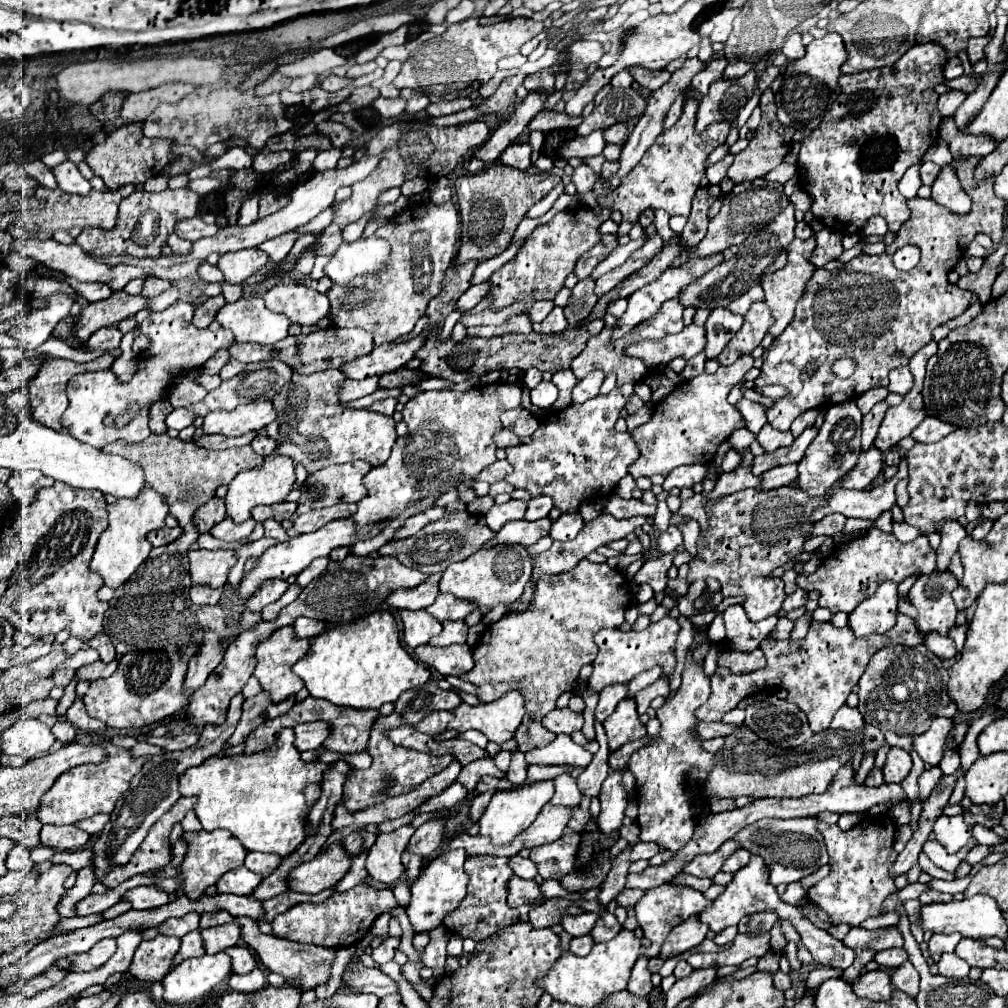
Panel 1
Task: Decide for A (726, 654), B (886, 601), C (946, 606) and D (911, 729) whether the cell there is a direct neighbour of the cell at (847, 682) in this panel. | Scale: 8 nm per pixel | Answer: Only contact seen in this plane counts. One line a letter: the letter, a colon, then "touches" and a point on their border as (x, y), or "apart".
A: touches (747, 672)
B: touches (874, 632)
C: touches (918, 628)
D: touches (881, 648)

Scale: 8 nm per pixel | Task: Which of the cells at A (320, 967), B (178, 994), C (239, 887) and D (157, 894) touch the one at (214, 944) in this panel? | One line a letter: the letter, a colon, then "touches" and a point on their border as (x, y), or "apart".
A: touches (239, 928)
B: touches (215, 953)
C: apart
D: apart

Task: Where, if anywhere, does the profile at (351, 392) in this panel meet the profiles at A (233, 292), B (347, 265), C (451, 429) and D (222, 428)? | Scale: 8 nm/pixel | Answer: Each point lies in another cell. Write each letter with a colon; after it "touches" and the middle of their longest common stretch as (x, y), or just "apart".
A: apart
B: apart
C: apart
D: apart

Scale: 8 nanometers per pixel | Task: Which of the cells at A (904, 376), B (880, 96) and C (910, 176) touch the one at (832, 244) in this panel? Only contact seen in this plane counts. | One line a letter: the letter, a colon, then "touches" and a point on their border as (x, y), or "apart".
A: apart
B: touches (835, 230)
C: apart

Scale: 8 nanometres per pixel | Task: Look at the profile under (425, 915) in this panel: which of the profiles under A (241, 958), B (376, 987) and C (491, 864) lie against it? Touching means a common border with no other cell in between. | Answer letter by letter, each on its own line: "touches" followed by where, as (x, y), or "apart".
A: apart
B: apart
C: touches (466, 889)

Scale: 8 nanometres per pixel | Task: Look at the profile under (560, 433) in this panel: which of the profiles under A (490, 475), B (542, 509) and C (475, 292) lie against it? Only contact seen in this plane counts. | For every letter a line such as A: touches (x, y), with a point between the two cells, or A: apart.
A: touches (511, 466)
B: touches (547, 496)
C: apart

